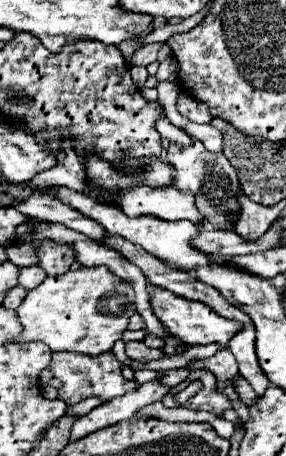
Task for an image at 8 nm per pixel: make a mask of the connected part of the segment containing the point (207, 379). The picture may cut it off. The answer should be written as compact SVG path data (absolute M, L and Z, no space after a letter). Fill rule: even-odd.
M191 370L189 382L191 380L201 380L203 388L185 402L187 408L205 410L215 416L223 416L223 412L231 408L231 400L217 388L217 378L209 370Z

